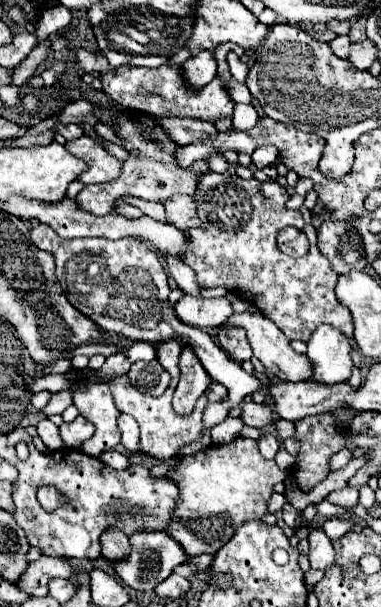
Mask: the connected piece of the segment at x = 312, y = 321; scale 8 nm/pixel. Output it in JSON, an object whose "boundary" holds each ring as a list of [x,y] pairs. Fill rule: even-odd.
{"boundary":[[[209,170],[209,172],[201,174],[197,192],[193,196],[193,200],[197,204],[197,218],[201,220],[201,226],[183,232],[187,238],[187,250],[181,254],[181,260],[193,268],[193,272],[197,274],[197,284],[201,288],[225,286],[229,292],[247,300],[263,316],[273,320],[273,324],[277,324],[277,328],[289,340],[307,342],[319,324],[331,324],[331,326],[339,328],[347,338],[353,338],[351,314],[345,306],[339,304],[339,300],[335,296],[337,274],[333,272],[329,260],[325,260],[325,256],[321,256],[321,252],[317,248],[315,228],[303,220],[299,210],[285,208],[287,198],[289,198],[287,190],[283,186],[279,186],[277,182],[261,184],[255,178],[243,180],[239,176],[233,176],[231,172],[217,174],[217,172]],[[285,226],[295,226],[307,234],[311,248],[303,258],[291,258],[277,248],[277,242],[275,242],[277,232]]]}

